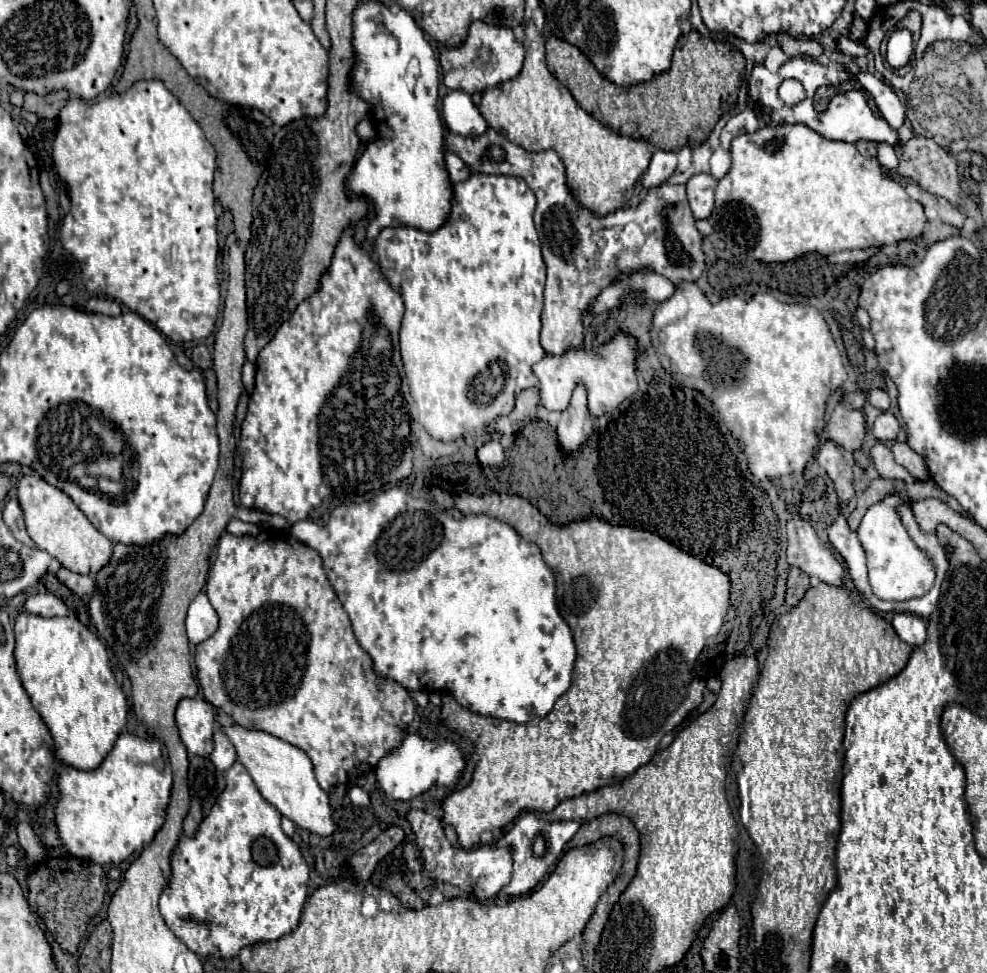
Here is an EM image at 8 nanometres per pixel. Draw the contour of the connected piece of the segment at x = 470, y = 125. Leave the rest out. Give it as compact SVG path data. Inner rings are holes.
M450 92L444 98L442 110L446 126L460 136L482 136L482 132L488 128L488 122L466 92Z

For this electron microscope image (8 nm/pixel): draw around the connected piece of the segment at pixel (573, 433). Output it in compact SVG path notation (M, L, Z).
M582 384L576 386L570 406L564 412L549 411L539 406L537 418L549 423L555 430L560 446L568 452L574 452L580 448L580 444L587 440L590 433L584 433L584 422L588 418L588 400L586 400L586 388Z

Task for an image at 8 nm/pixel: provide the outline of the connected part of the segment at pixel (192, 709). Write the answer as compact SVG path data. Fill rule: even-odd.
M184 698L176 708L176 724L186 750L194 756L210 756L214 750L214 708L200 698Z

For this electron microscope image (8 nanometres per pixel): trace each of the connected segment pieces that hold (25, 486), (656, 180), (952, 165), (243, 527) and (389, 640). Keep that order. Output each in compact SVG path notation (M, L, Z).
M24 476L18 484L18 502L24 510L26 528L36 546L56 558L64 568L78 574L96 576L112 556L112 542L104 538L84 516L84 512L62 490L50 486L40 476Z
M656 150L652 156L652 162L648 166L648 172L642 176L640 184L644 190L658 186L662 182L668 180L668 176L672 176L672 172L676 170L676 152L668 152L668 150Z
M914 136L914 138L910 138L908 142L902 144L898 174L904 176L904 178L910 178L916 184L920 184L926 192L946 198L952 206L962 206L964 204L964 192L960 188L956 158L948 150L940 148L932 138Z
M230 520L228 526L226 526L226 530L232 532L232 534L238 534L238 536L258 534L258 526L256 524L246 524L246 522L240 522L240 520Z
M394 486L378 496L374 496L368 502L362 504L340 504L330 512L330 520L326 528L320 530L304 530L304 520L292 526L292 536L300 542L312 546L320 552L324 570L328 574L328 580L342 600L342 606L348 608L348 616L352 622L352 630L360 646L366 650L366 654L372 658L374 672L380 678L394 680L402 684L408 692L410 690L444 690L450 692L464 708L482 714L482 716L494 716L518 724L526 724L532 718L544 718L556 704L556 700L570 688L572 684L572 670L576 662L576 644L570 632L570 626L562 618L556 602L556 578L554 572L550 572L550 566L542 558L542 550L534 544L524 540L510 524L486 516L486 514L470 514L462 518L454 518L446 514L444 508L440 508L436 502L430 504L426 500L416 500L410 494L406 494L402 488Z

